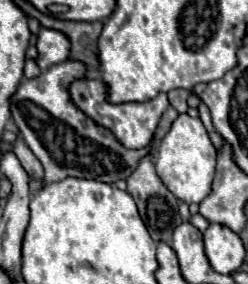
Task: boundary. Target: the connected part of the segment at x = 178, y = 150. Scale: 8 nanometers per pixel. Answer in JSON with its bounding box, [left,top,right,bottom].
[156,113,216,203]

